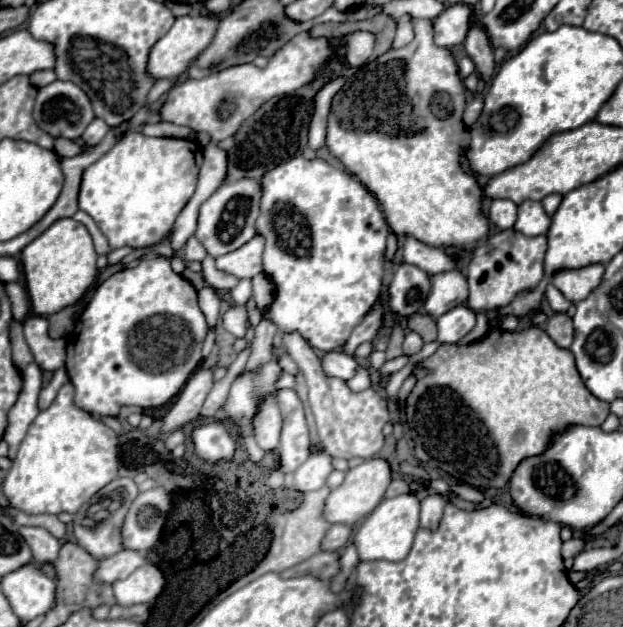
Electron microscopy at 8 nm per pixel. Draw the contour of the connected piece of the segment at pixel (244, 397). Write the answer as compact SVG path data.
M273 360L255 374L241 374L231 386L223 414L229 414L229 418L239 422L239 426L249 428L259 400L265 394L275 394L275 378L279 372L281 368Z

